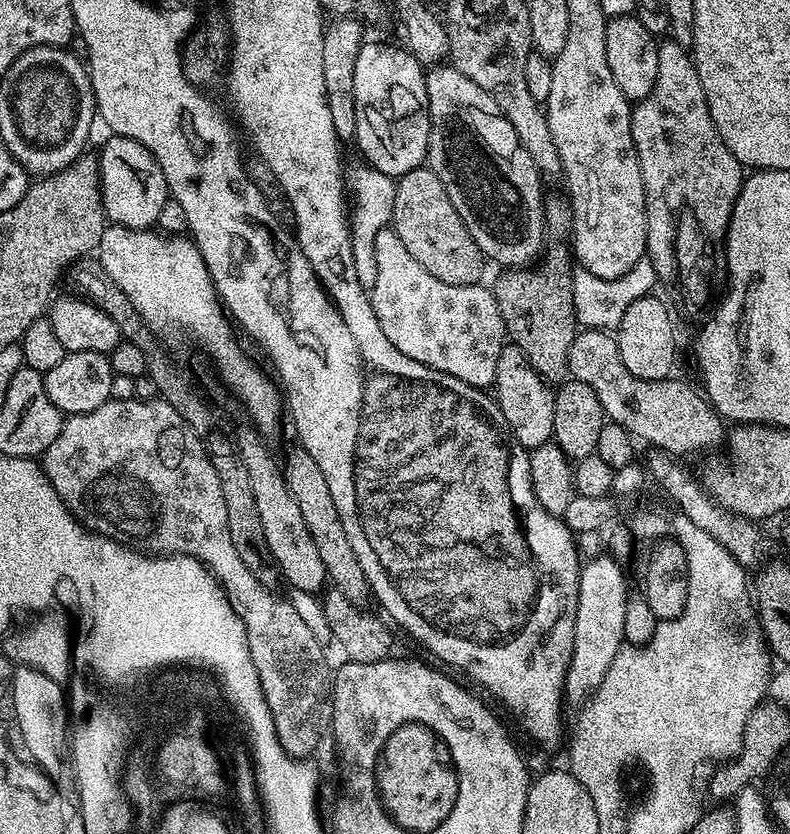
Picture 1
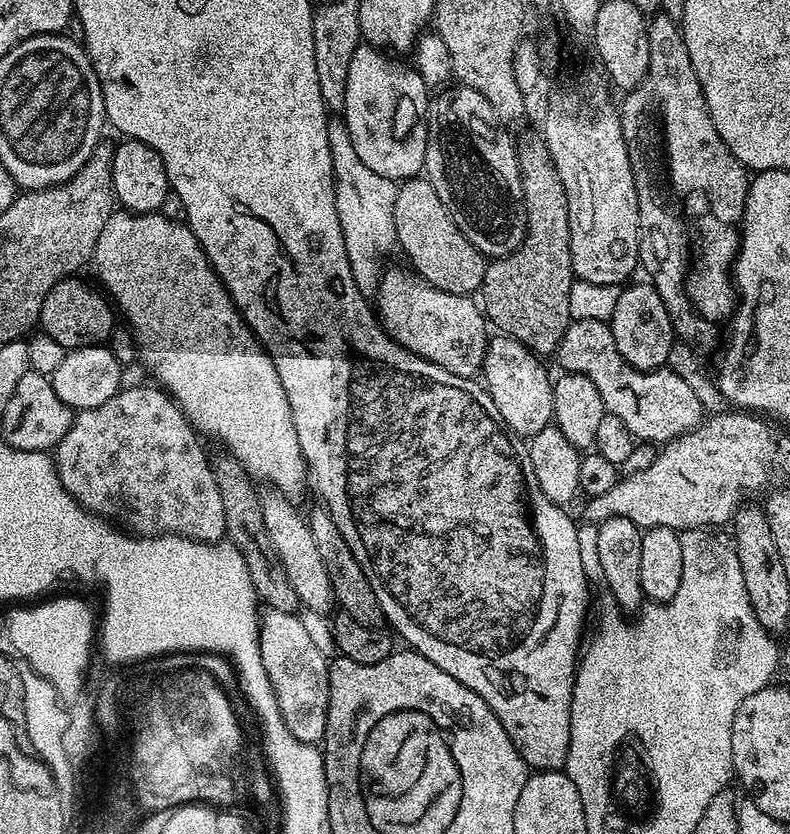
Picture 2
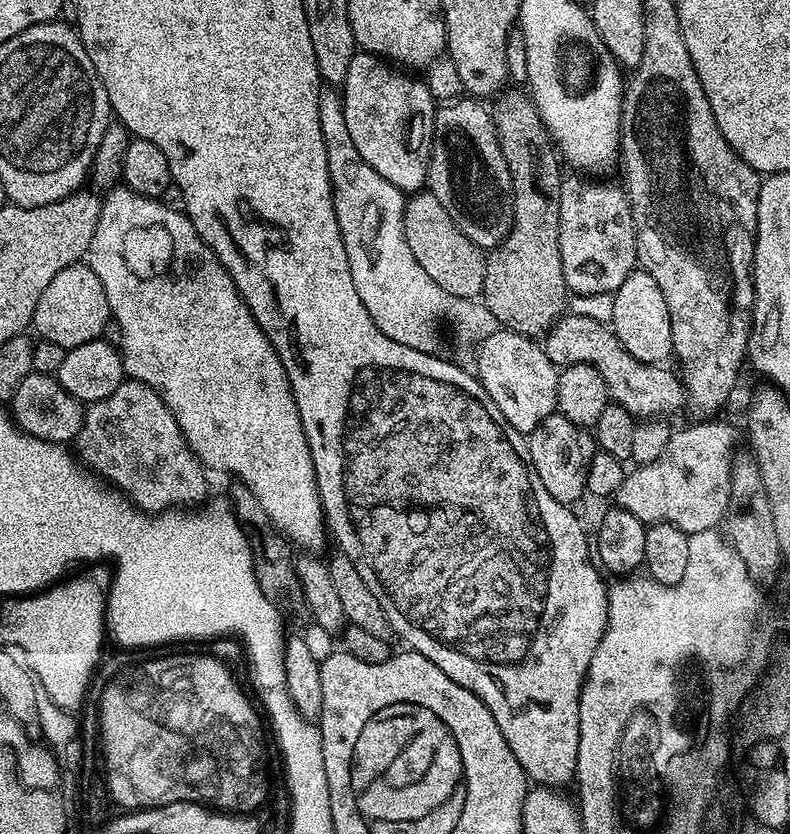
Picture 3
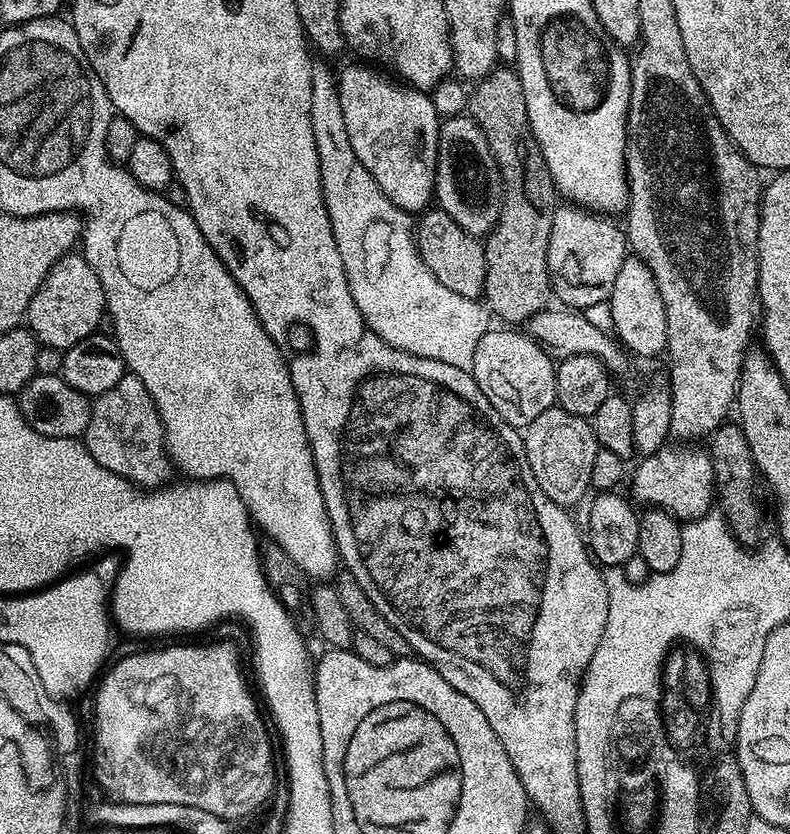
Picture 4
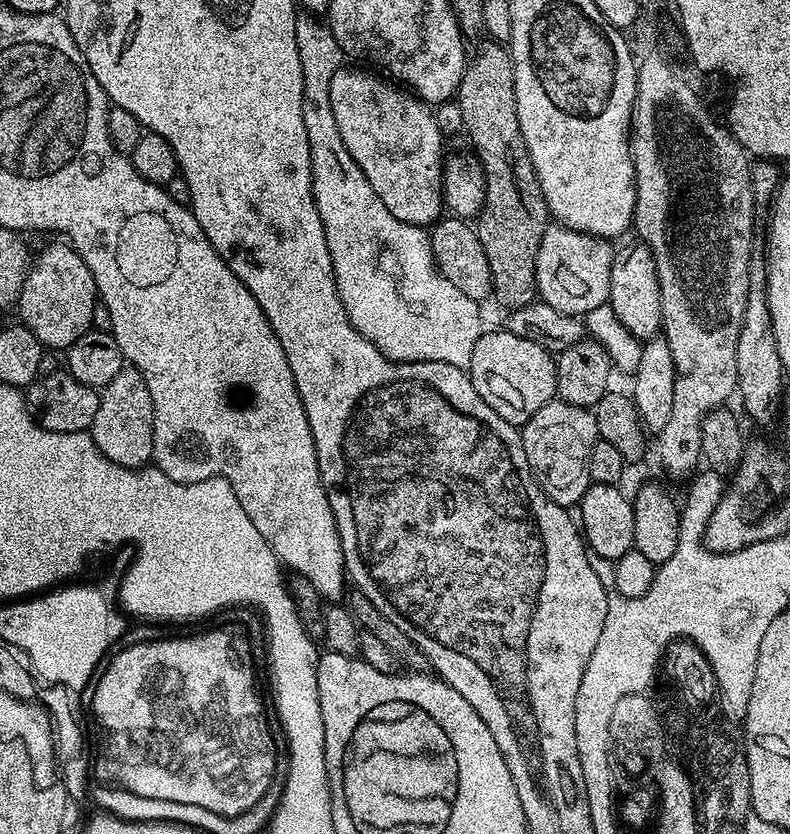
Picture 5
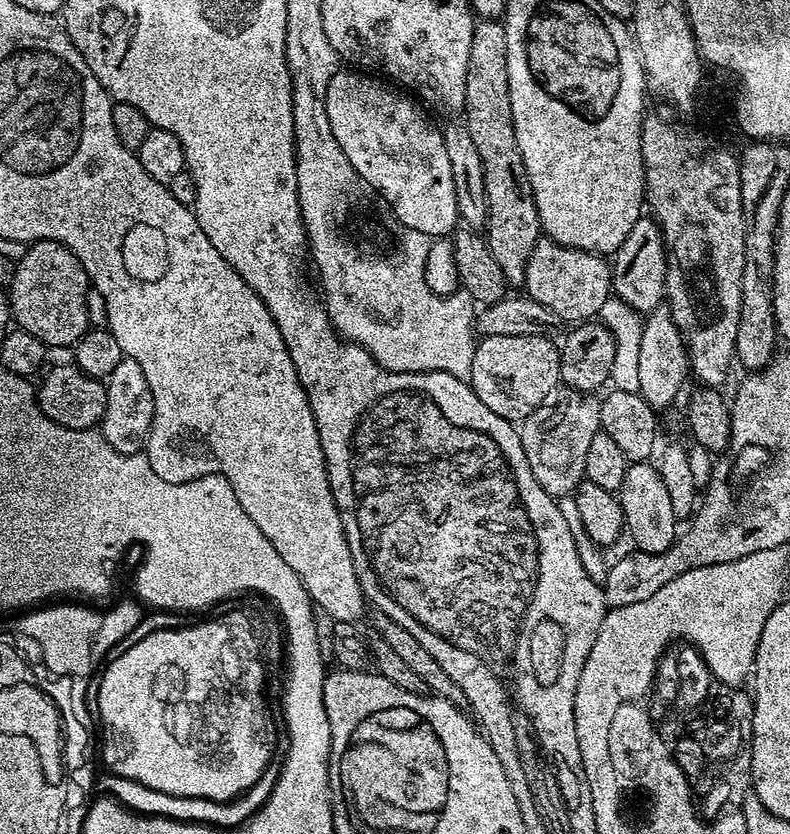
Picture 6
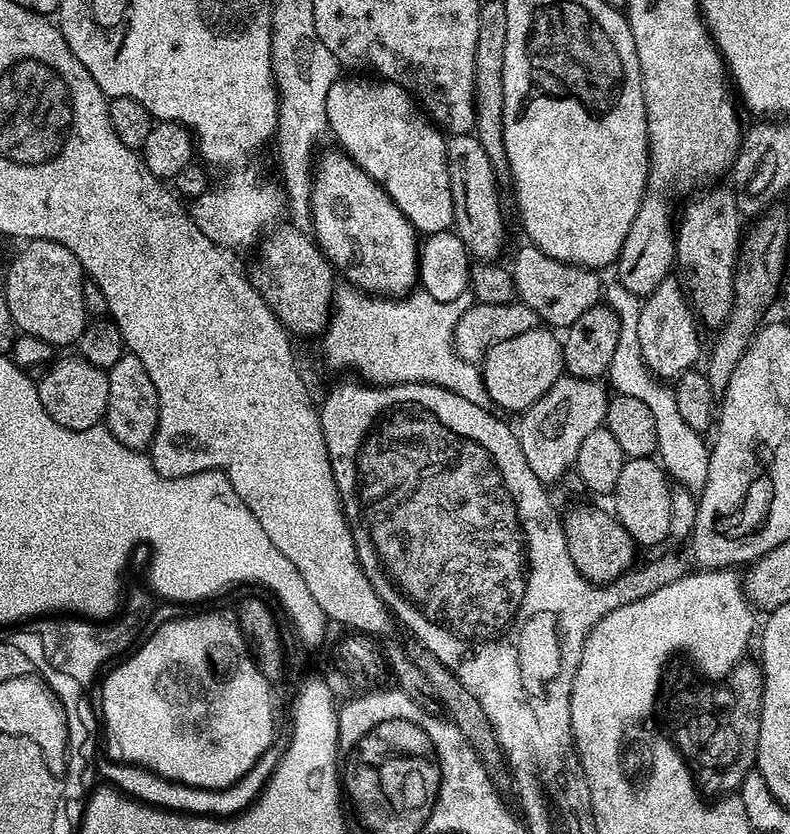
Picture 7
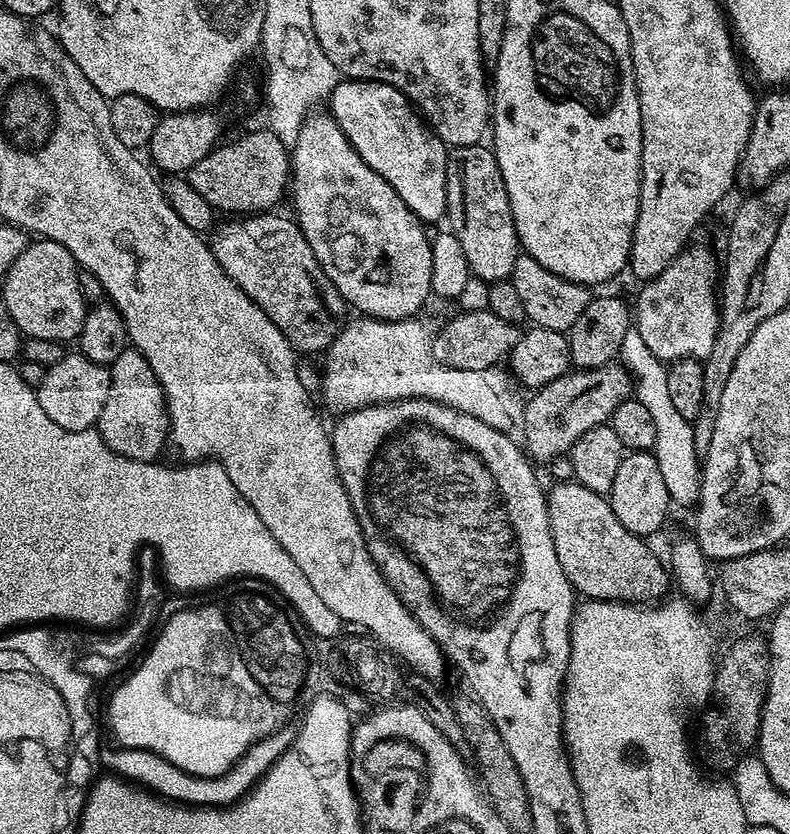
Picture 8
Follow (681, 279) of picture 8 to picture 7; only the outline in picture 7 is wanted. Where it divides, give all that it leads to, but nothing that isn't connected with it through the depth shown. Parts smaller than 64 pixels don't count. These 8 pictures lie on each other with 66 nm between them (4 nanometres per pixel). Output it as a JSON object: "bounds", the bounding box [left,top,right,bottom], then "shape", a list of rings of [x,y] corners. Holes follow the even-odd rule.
{"bounds":[638,279,701,382],"shape":[[[679,279],[663,280],[651,294],[643,297],[642,314],[638,321],[638,342],[642,346],[642,358],[653,376],[672,382],[683,372],[689,371],[695,365],[692,363],[700,356],[699,331],[701,332],[698,317],[693,312],[689,297]]]}

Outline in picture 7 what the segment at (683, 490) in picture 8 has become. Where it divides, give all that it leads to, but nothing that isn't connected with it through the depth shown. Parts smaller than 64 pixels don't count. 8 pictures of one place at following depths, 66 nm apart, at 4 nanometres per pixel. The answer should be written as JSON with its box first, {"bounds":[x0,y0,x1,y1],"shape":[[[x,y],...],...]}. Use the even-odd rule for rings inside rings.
{"bounds":[602,282,710,494],"shape":[[[619,282],[605,287],[602,292],[603,303],[618,314],[618,347],[614,350],[614,359],[610,361],[606,380],[622,396],[639,398],[646,402],[654,417],[654,427],[658,429],[656,452],[659,463],[665,472],[679,487],[698,494],[706,486],[706,474],[710,470],[709,441],[701,433],[695,432],[682,418],[678,410],[678,398],[675,391],[665,381],[652,375],[642,358],[642,346],[638,342],[638,321],[642,314],[642,298],[631,290],[626,290]]]}

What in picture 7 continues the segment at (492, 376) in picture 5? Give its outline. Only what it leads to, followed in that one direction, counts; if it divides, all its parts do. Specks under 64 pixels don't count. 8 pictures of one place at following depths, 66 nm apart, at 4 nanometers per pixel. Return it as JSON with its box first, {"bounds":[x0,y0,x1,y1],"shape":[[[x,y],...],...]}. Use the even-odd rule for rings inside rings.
{"bounds":[482,327,565,414],"shape":[[[547,327],[526,330],[526,334],[506,338],[506,342],[498,342],[498,346],[491,348],[484,355],[482,371],[489,401],[508,412],[523,414],[546,394],[546,390],[550,390],[550,386],[554,386],[554,382],[558,382],[560,376],[565,375],[564,345],[561,337]]]}

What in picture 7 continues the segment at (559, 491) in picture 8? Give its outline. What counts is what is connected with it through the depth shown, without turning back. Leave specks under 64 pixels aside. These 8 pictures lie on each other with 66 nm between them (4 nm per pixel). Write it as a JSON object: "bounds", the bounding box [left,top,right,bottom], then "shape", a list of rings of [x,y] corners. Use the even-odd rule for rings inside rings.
{"bounds":[562,504,634,586],"shape":[[[580,504],[568,513],[565,511],[562,519],[570,558],[574,558],[574,566],[585,576],[589,584],[603,586],[633,567],[634,542],[611,511],[603,512],[592,504]]]}

